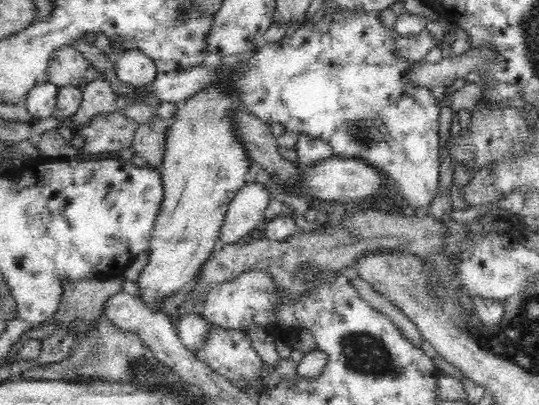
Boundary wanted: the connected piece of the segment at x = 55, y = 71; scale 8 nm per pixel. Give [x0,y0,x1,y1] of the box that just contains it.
[48,44,90,88]

